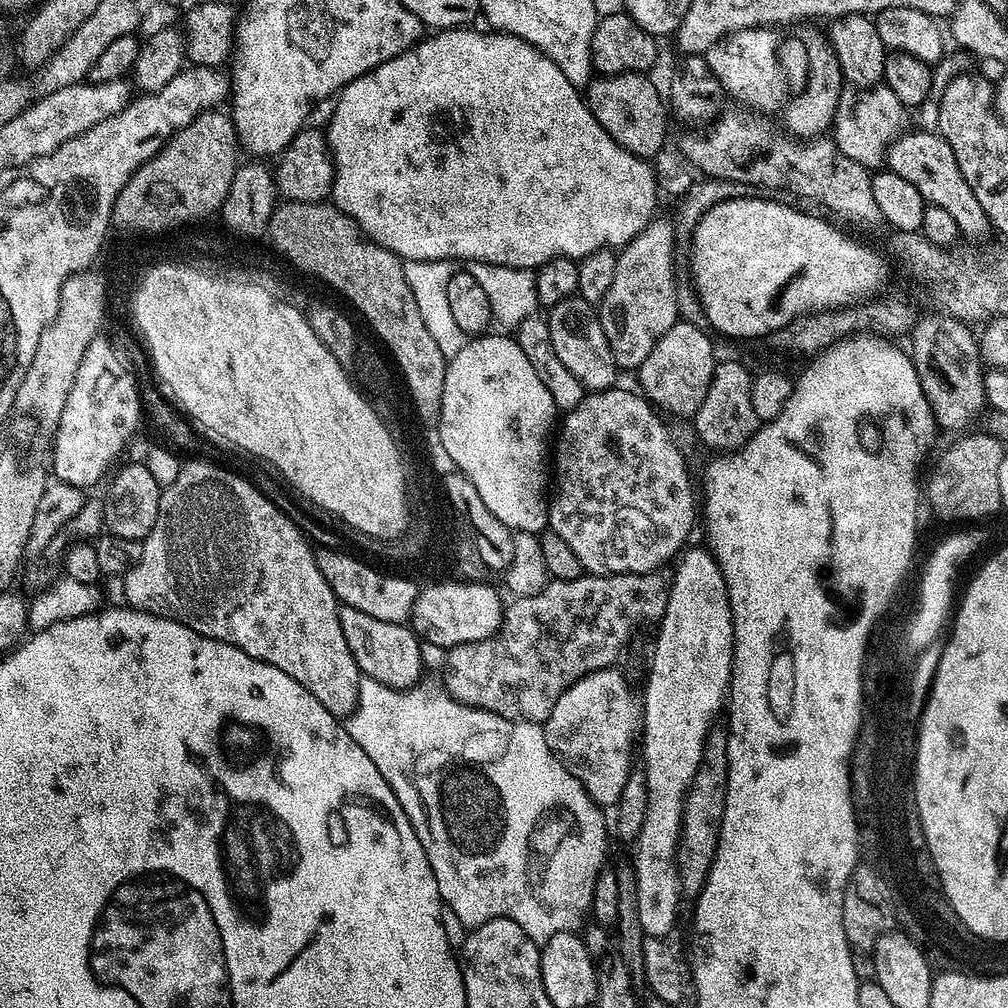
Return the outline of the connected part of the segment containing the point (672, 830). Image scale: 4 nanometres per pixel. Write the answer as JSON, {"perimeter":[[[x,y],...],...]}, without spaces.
{"perimeter":[[[689,547],[687,551],[679,557],[680,565],[676,568],[676,573],[671,573],[670,587],[668,589],[668,601],[664,617],[660,619],[656,632],[656,645],[652,648],[652,661],[648,664],[648,681],[642,688],[642,748],[644,744],[644,761],[642,767],[646,774],[646,790],[648,791],[648,805],[646,806],[646,822],[642,822],[642,834],[639,843],[643,844],[672,844],[680,843],[680,828],[684,825],[684,800],[688,797],[688,787],[692,785],[692,779],[696,776],[696,771],[704,763],[704,744],[708,741],[708,734],[717,723],[716,715],[721,715],[728,699],[728,690],[732,683],[732,635],[734,626],[732,625],[732,611],[728,601],[728,591],[726,582],[722,578],[722,570],[718,566],[715,556],[708,551],[707,547]]]}

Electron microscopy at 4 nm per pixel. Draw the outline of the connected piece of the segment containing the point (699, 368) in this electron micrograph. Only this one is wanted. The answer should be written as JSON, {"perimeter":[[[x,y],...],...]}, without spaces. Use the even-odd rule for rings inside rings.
{"perimeter":[[[677,319],[676,324],[670,326],[670,330],[666,330],[666,334],[662,334],[662,338],[658,338],[654,350],[650,350],[650,354],[646,354],[646,362],[642,362],[638,369],[638,375],[640,375],[638,388],[659,409],[665,408],[674,416],[692,418],[695,417],[698,406],[702,406],[702,398],[706,398],[706,390],[710,390],[710,378],[716,369],[718,355],[716,356],[716,348],[712,345],[711,338],[713,339],[713,337],[703,327],[700,329],[698,325],[691,324],[690,321],[684,319]]]}

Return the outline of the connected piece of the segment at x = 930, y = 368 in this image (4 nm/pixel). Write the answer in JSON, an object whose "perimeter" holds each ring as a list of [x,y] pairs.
{"perimeter":[[[947,314],[940,316],[921,315],[912,328],[910,355],[916,373],[922,382],[922,390],[936,415],[937,425],[953,434],[971,429],[972,423],[986,408],[984,398],[984,373],[980,358],[980,345],[973,329],[968,324]]]}

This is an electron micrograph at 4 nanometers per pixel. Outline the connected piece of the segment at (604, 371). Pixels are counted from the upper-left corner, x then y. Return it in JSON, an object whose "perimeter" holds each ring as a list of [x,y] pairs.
{"perimeter":[[[574,295],[551,305],[547,309],[546,319],[550,330],[550,342],[554,342],[554,354],[558,354],[562,366],[582,382],[588,392],[605,392],[617,383],[618,369],[614,362],[614,354],[610,350],[610,342],[606,342],[606,334],[602,330],[597,309]]]}

